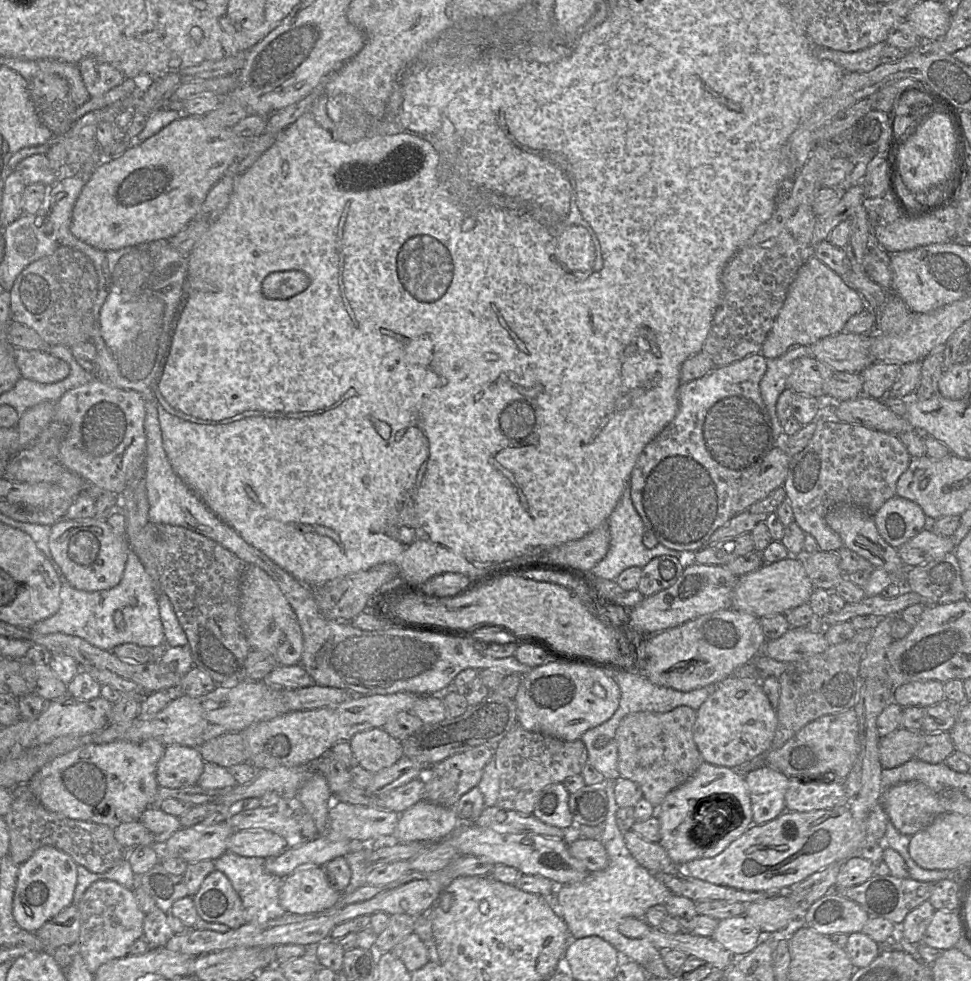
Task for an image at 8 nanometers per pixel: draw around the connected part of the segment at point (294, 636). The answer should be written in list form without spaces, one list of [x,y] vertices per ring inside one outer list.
[[[253,564],[246,565],[241,577],[239,615],[251,650],[270,653],[281,666],[300,664],[303,639],[296,615],[274,580]]]

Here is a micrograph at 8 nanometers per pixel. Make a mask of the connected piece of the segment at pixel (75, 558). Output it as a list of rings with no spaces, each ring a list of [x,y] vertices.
[[[94,518],[63,519],[55,523],[50,530],[49,547],[69,584],[87,592],[104,591],[117,586],[130,550],[125,536],[117,535],[107,521]]]

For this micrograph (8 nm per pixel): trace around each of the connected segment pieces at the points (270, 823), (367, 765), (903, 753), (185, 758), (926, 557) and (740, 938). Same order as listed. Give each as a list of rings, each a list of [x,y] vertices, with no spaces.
[[[297,797],[281,798],[273,806],[242,810],[224,819],[237,831],[265,829],[276,833],[285,839],[287,848],[318,836],[313,818]]]
[[[382,728],[359,732],[348,742],[357,764],[372,774],[392,766],[404,756],[401,742]]]
[[[899,727],[879,740],[883,768],[894,768],[916,757],[921,747],[922,731]]]
[[[171,744],[158,762],[157,783],[160,788],[170,789],[197,785],[204,763],[198,748]]]
[[[922,529],[916,536],[897,548],[898,555],[907,567],[915,567],[939,559],[955,551],[951,537],[940,536]]]
[[[745,915],[718,921],[712,938],[734,957],[753,951],[762,941],[762,932]]]

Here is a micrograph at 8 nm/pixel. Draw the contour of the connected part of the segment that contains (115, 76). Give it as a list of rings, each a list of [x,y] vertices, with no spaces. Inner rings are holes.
[[[93,57],[83,58],[77,65],[91,98],[104,95],[125,79],[119,69]]]

